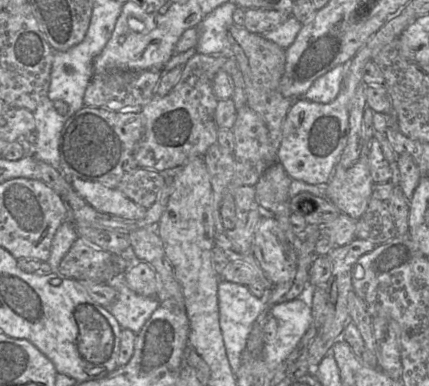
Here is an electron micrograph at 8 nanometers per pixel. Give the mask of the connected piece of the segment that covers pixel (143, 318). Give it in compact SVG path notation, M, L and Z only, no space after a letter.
M115 276L108 282L117 289L116 300L107 307L122 329L138 333L160 302L156 297L142 296L134 292L124 282L124 276Z

